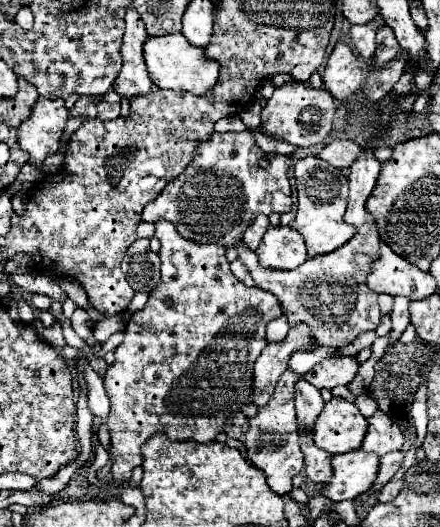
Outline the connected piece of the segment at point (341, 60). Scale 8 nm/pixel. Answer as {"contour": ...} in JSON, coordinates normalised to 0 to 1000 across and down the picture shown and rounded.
{"contour":[[[766,82],[743,123],[739,123],[739,135],[734,135],[734,157],[739,157],[739,169],[752,173],[757,184],[766,188],[780,188],[780,184],[793,184],[798,176],[807,176],[825,157],[830,157],[830,139],[816,123],[816,104],[784,82]]]}

